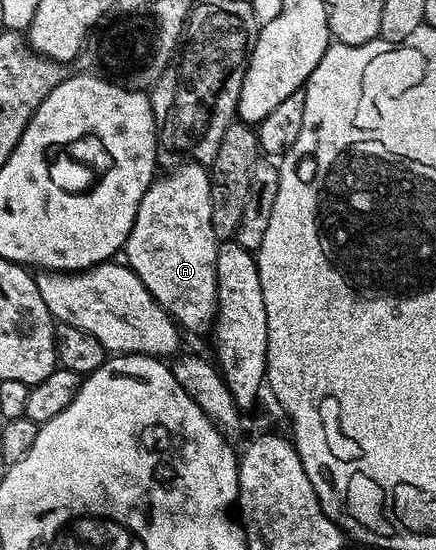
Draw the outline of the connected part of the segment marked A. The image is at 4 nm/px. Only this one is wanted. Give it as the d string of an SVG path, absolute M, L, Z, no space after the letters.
M181 164L170 174L154 177L137 209L135 224L123 247L124 261L143 280L153 297L178 327L210 329L217 312L217 248L219 240L211 224L211 174L201 164Z

